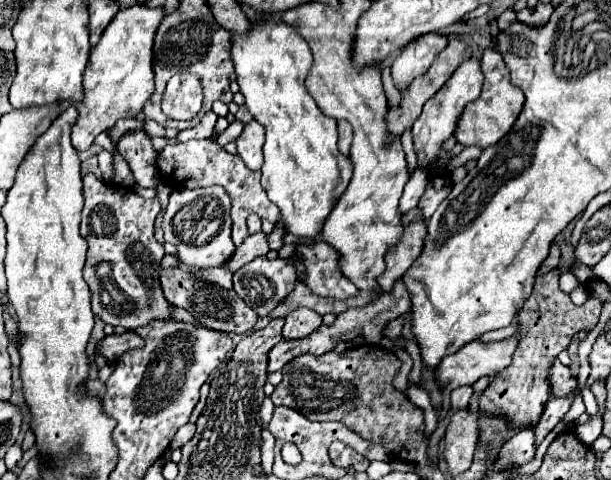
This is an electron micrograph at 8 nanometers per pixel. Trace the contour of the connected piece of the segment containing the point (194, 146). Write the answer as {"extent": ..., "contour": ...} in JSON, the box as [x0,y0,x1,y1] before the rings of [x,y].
{"extent":[156,137,278,245],"contour":[[[210,137],[206,141],[188,141],[188,143],[170,143],[164,147],[164,151],[158,153],[156,157],[156,169],[160,177],[172,187],[208,187],[208,185],[220,185],[224,191],[230,195],[232,209],[232,241],[234,245],[242,245],[242,241],[248,237],[248,227],[246,227],[246,217],[250,213],[256,213],[258,217],[266,217],[272,223],[276,223],[278,209],[272,205],[272,201],[266,197],[262,185],[260,185],[260,171],[250,171],[244,161],[238,155],[226,153],[218,143],[216,137]]]}

